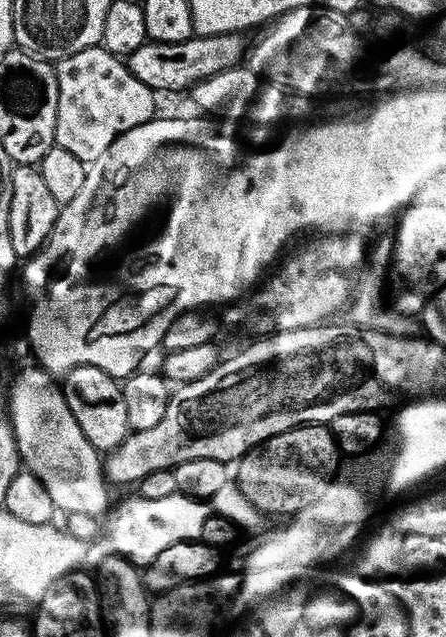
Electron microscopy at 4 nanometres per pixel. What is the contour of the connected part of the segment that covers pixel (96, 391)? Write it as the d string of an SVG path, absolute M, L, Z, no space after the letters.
M80 365L64 374L63 392L67 399L67 407L71 407L71 415L75 415L75 423L87 437L87 443L98 451L108 451L119 447L123 439L130 433L127 423L127 407L123 404L122 382L116 377L107 375L107 371L99 371L99 367Z

